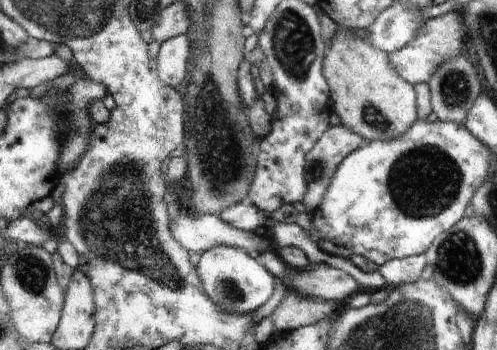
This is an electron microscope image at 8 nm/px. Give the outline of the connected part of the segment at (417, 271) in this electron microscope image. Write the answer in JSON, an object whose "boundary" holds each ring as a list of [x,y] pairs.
{"boundary":[[[424,253],[406,257],[403,259],[392,259],[380,265],[377,271],[386,279],[388,288],[416,282],[421,278],[422,270],[427,265]]]}

